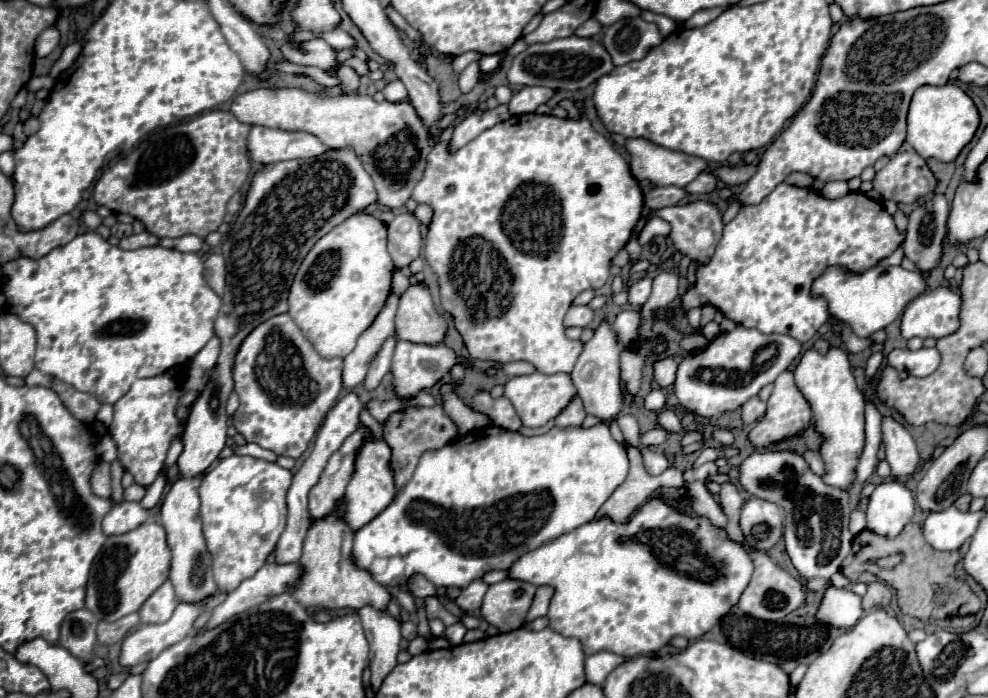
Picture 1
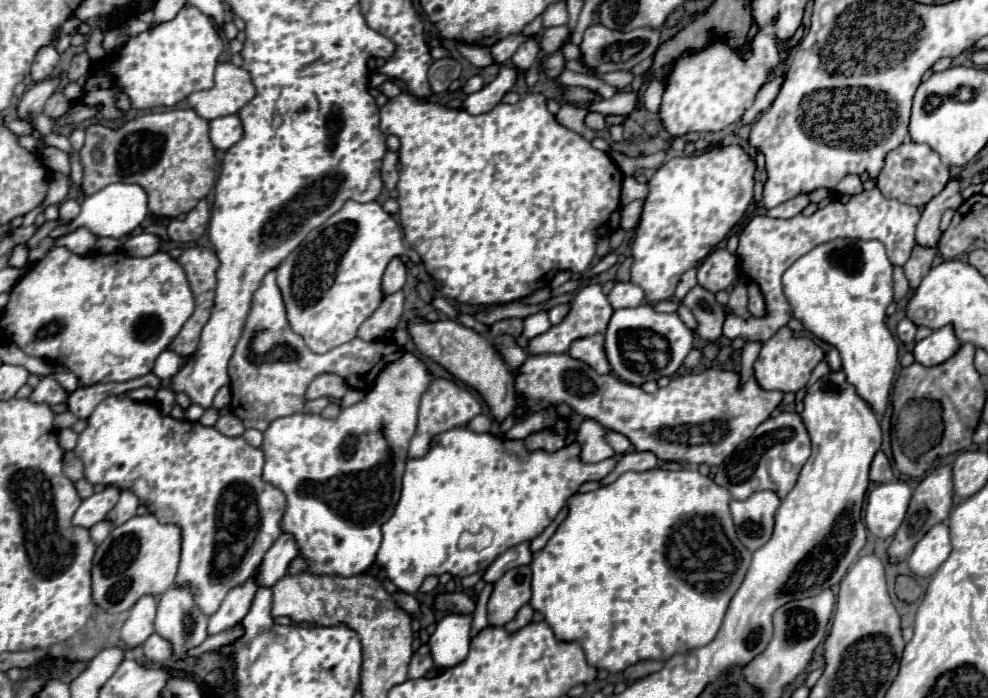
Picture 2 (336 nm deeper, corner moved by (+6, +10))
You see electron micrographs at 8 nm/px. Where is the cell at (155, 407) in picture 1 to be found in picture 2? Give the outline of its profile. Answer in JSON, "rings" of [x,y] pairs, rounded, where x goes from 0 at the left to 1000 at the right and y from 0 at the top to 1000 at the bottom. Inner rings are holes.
{"rings":[[[123,703],[123,709],[121,709],[121,718],[117,721],[117,726],[109,735],[109,741],[107,744],[111,744],[115,752],[123,752],[126,746],[130,746],[132,741],[136,741],[136,735],[138,735],[138,726],[142,723],[142,718],[140,718],[140,712],[134,706],[134,703]]]}

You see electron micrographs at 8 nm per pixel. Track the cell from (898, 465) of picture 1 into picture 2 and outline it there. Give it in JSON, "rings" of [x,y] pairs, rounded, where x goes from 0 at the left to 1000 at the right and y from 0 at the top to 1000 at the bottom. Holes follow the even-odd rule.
{"rings":[[[844,342],[834,351],[828,351],[820,362],[810,368],[794,391],[791,411],[802,440],[802,451],[808,460],[812,460],[822,480],[826,480],[828,486],[840,491],[850,503],[856,546],[866,554],[866,563],[883,583],[885,592],[895,595],[909,517],[907,489],[895,463],[897,440],[905,431],[903,377],[897,368],[895,351],[891,345],[872,345],[872,342]]]}

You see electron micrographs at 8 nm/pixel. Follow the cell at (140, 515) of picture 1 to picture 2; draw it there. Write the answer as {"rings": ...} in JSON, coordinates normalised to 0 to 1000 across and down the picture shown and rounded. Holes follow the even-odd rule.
{"rings":[[[107,698],[101,706],[95,706],[93,712],[85,715],[79,732],[75,735],[75,752],[83,752],[91,758],[93,752],[105,746],[111,729],[119,721],[119,712],[121,712],[119,698]]]}

